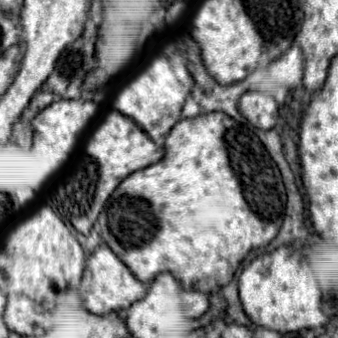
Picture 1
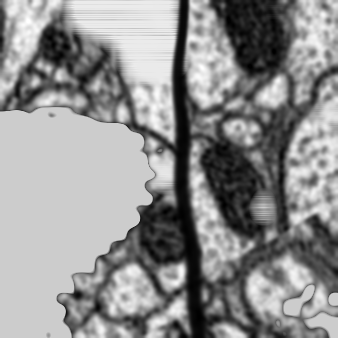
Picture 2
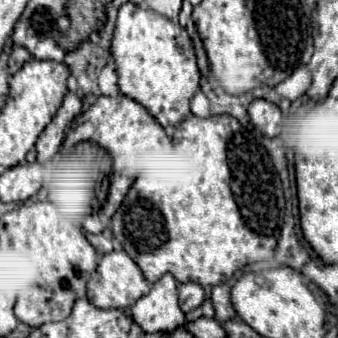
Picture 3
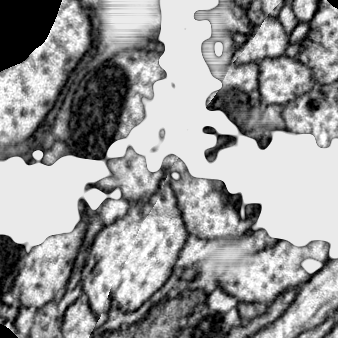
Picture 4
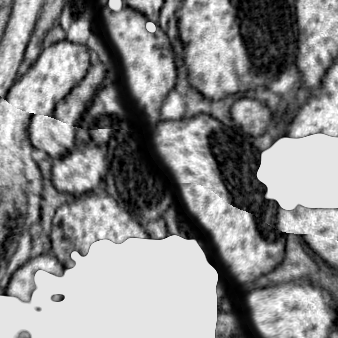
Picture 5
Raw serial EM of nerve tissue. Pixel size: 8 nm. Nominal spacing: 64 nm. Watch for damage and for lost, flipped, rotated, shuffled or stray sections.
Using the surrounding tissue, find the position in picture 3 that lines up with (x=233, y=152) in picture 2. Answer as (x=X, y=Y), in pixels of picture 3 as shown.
(x=257, y=141)

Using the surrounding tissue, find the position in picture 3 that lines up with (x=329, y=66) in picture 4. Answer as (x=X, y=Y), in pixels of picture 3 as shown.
(x=80, y=322)

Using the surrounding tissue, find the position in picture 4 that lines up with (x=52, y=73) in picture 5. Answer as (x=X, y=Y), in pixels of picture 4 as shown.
(x=266, y=277)

